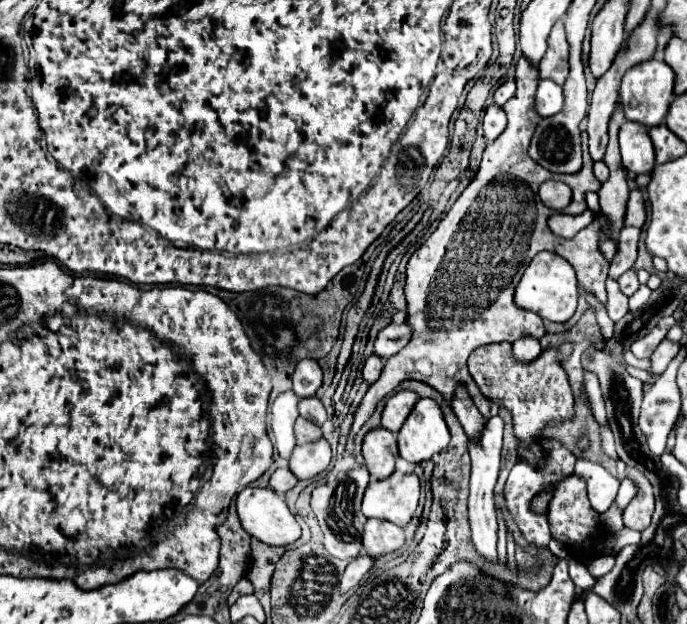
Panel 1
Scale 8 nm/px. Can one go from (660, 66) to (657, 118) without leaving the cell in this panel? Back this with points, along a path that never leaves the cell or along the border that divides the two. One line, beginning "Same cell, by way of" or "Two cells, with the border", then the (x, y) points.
Same cell, by way of (655, 92)

